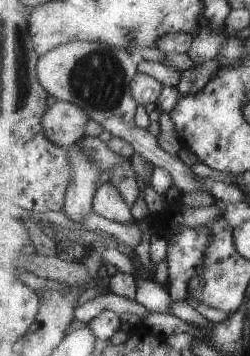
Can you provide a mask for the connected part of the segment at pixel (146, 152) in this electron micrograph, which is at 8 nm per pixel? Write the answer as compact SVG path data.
M76 40L41 55L37 70L41 84L53 101L64 100L82 107L92 120L110 134L129 141L146 161L155 167L167 169L173 175L175 185L183 192L206 191L207 185L202 178L196 176L180 157L168 153L160 145L158 137L136 123L139 103L132 95L131 85L140 73L138 60L128 48L112 47L104 42Z

